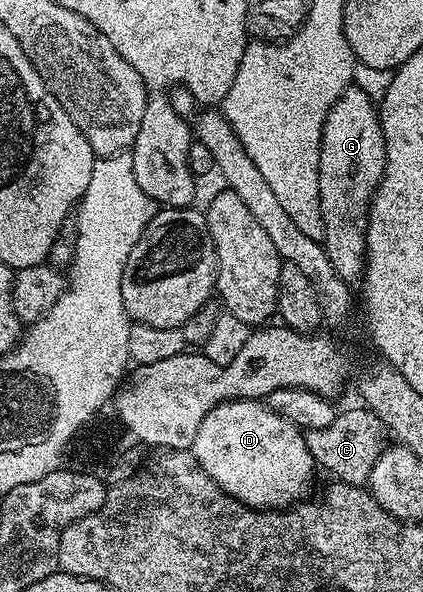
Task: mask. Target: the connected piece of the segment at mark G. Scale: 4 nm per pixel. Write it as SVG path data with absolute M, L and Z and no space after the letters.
M350 86L343 90L323 122L321 149L319 150L319 210L323 214L323 241L331 266L349 285L364 277L367 254L367 226L373 196L385 173L385 135L381 129L378 105L363 89Z

